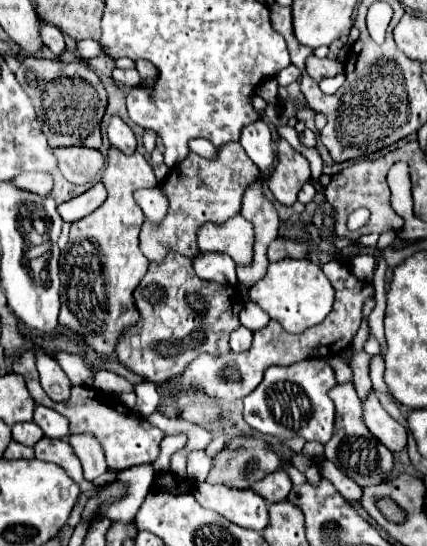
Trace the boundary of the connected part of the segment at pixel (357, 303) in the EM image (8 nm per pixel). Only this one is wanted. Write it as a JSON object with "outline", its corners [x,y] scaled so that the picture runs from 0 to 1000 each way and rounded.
{"outline":[[[794,478],[761,482],[756,496],[785,529],[785,555],[780,555],[780,566],[766,588],[756,588],[756,595],[738,595],[738,603],[719,603],[719,610],[700,610],[700,617],[691,617],[686,610],[663,610],[663,599],[649,588],[630,588],[616,603],[593,610],[593,632],[583,643],[532,647],[522,654],[471,650],[433,676],[429,687],[400,694],[405,712],[461,709],[466,716],[480,716],[504,734],[518,734],[518,738],[550,734],[550,731],[578,727],[611,701],[616,679],[630,668],[672,672],[672,668],[686,668],[724,654],[780,654],[808,643],[822,632],[827,617],[836,614],[836,603],[850,588],[850,555],[859,544],[869,544],[874,526],[864,518],[841,515],[822,500],[822,493]]]}

